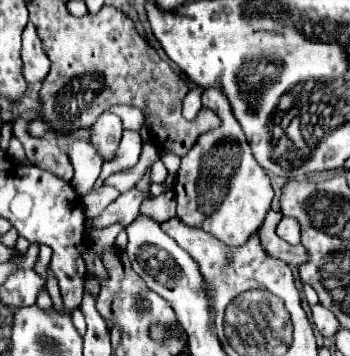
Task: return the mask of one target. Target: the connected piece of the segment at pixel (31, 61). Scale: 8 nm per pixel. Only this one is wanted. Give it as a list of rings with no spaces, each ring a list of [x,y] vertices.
[[[27,23],[23,31],[23,47],[21,47],[21,61],[23,61],[23,77],[27,83],[43,81],[49,71],[49,59],[43,53],[41,39],[37,37],[35,25]]]

